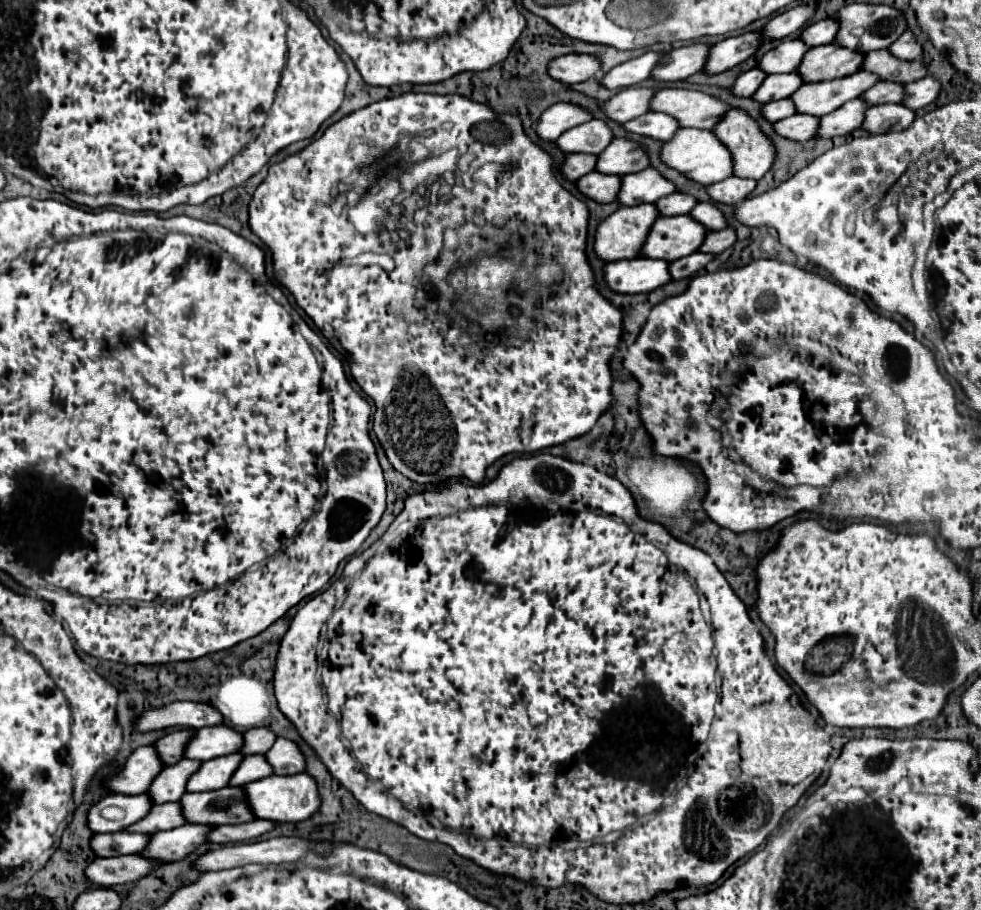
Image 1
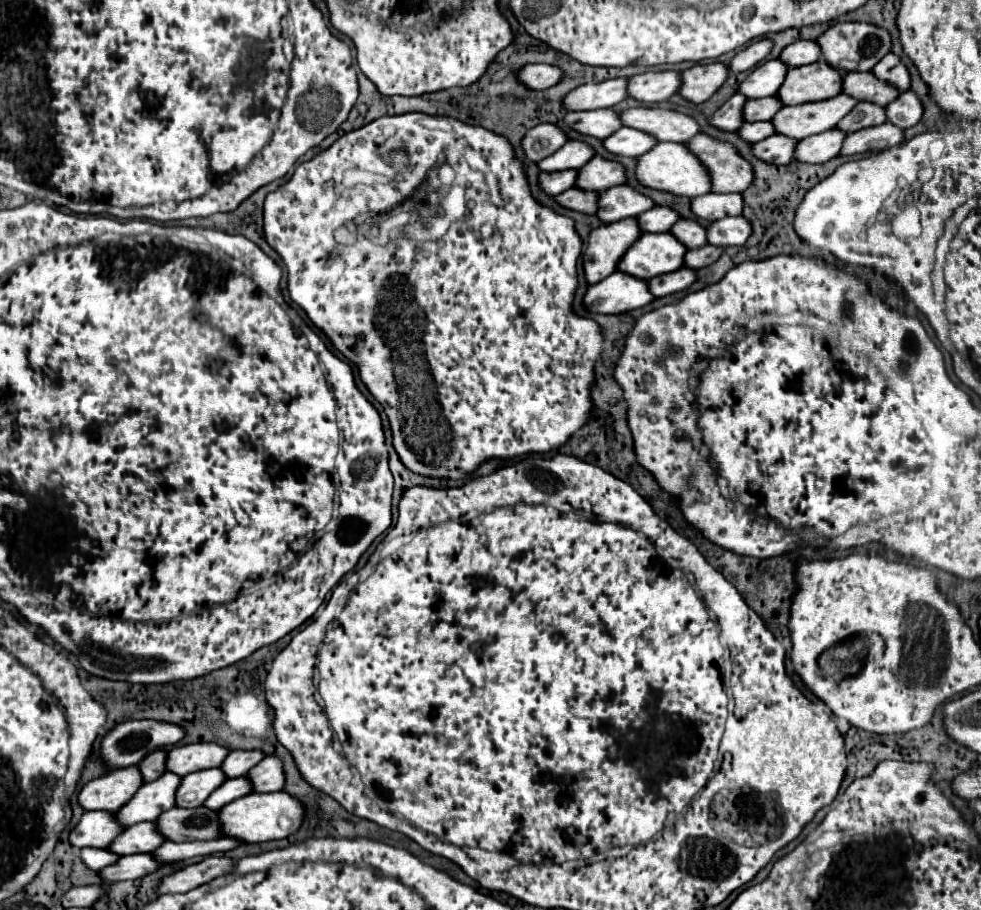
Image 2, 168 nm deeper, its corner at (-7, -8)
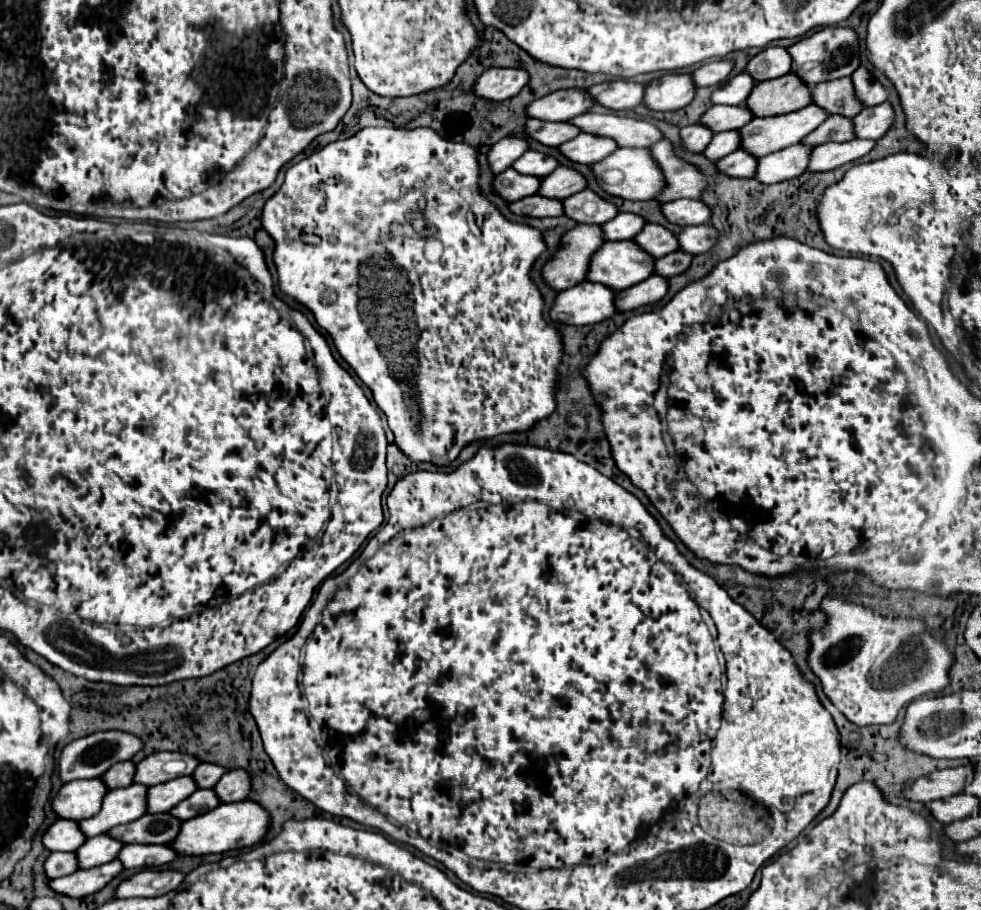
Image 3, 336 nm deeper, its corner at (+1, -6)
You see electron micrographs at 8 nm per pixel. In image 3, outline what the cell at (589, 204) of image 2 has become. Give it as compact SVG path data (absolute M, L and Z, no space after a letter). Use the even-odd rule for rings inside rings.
M531 195L519 199L509 205L515 215L529 215L529 217L557 217L563 215L561 201L557 199L543 199L541 195Z

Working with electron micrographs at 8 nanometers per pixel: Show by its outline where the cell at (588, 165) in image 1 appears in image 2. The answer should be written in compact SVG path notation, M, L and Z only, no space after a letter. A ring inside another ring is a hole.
M557 171L557 173L539 173L539 189L547 195L559 195L565 189L573 187L577 171Z

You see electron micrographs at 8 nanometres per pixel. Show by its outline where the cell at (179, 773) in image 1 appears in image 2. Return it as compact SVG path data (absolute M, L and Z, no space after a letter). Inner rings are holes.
M163 773L159 779L141 785L133 799L115 813L119 825L127 829L141 821L155 821L165 809L175 807L179 779L181 777L173 777L173 773Z

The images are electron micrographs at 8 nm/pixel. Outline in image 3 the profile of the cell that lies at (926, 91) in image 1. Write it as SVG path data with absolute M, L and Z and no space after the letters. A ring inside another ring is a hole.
M889 101L875 107L865 107L859 115L853 117L855 137L859 139L881 139L895 121L895 109Z

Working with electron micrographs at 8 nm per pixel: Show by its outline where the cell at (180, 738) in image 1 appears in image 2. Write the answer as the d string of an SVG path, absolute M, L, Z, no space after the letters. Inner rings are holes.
M153 751L153 753L149 753L137 767L139 767L141 779L145 783L161 777L165 773L165 751Z

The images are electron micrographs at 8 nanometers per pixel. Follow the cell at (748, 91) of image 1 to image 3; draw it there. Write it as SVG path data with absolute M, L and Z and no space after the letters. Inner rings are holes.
M695 123L695 125L687 125L687 127L681 127L681 139L685 143L685 147L693 153L697 151L703 151L711 139L713 139L713 131L709 127L703 127L703 123Z

